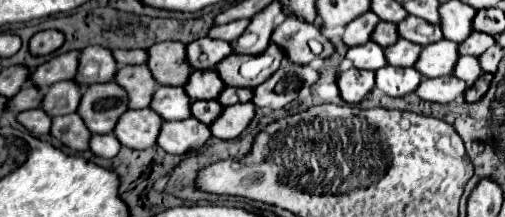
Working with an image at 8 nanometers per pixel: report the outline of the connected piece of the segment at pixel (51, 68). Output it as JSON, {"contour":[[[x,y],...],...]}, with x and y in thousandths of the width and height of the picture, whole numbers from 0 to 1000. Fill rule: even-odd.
{"contour":[[[158,230],[115,249],[115,258],[99,267],[95,286],[87,286],[83,304],[75,304],[63,332],[59,378],[67,378],[75,406],[91,415],[107,378],[143,369],[150,350],[150,332],[154,332],[154,295],[158,295]]]}

